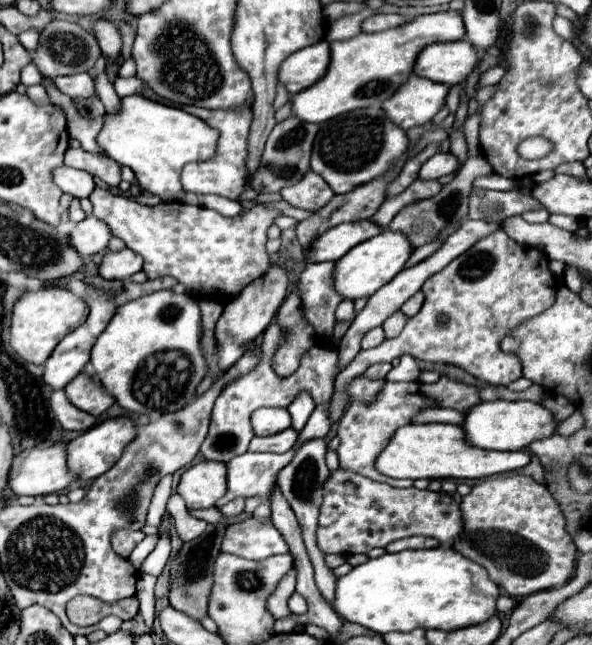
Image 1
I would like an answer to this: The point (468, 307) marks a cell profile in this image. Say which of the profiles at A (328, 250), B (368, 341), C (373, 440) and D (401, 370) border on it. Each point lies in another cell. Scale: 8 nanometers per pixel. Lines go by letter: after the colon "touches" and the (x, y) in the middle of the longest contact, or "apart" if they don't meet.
A: apart
B: touches (375, 346)
C: touches (342, 413)
D: touches (409, 355)

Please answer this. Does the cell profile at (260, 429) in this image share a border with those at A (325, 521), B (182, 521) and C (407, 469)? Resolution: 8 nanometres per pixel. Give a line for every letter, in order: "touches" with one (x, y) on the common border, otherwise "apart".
A: apart
B: apart
C: apart

